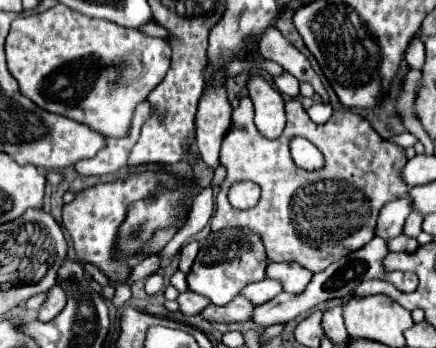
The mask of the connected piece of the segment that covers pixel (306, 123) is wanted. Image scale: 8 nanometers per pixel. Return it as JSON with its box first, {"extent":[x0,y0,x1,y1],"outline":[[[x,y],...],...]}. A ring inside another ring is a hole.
{"extent":[210,98,408,272],"outline":[[[250,98],[240,100],[240,106],[232,112],[232,126],[220,150],[220,162],[226,166],[228,174],[226,174],[226,180],[220,184],[220,192],[216,198],[216,214],[212,216],[210,226],[212,226],[212,232],[224,230],[224,228],[250,228],[252,232],[260,234],[260,240],[272,262],[298,262],[310,272],[320,272],[328,268],[332,262],[348,256],[348,252],[354,252],[366,246],[374,238],[376,218],[382,206],[408,194],[408,186],[400,178],[400,170],[406,164],[406,158],[402,148],[380,138],[366,118],[350,110],[336,110],[332,118],[320,126],[310,120],[310,116],[306,114],[298,98],[288,98],[286,116],[288,116],[288,122],[280,138],[273,140],[264,138],[254,126],[254,112],[250,110]],[[294,136],[304,136],[324,154],[324,168],[310,172],[310,170],[298,168],[292,162],[289,144],[290,138]],[[238,180],[252,180],[262,188],[260,202],[250,210],[232,208],[226,198],[230,184]]]}

